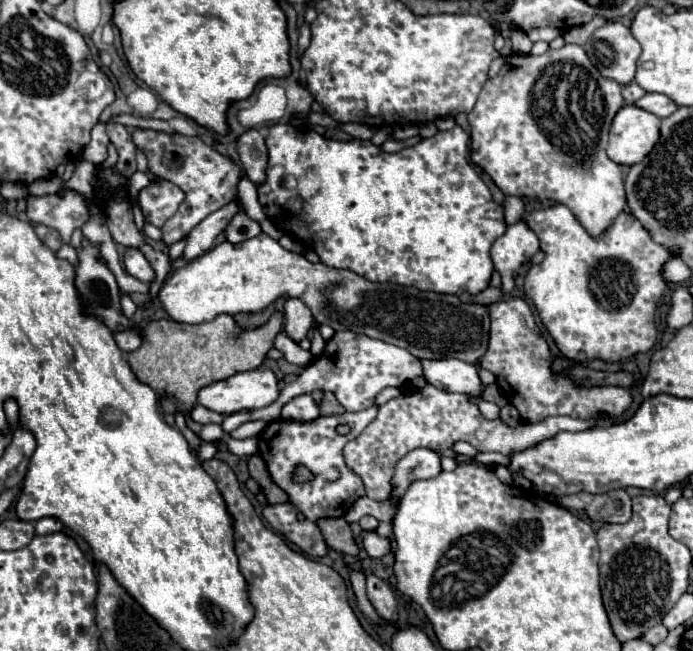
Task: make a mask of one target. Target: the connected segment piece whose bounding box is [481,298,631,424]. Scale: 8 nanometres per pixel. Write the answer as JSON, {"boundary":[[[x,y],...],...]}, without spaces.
{"boundary":[[[521,298],[499,300],[489,306],[491,338],[481,368],[495,374],[507,402],[511,402],[525,424],[541,422],[541,416],[621,416],[631,406],[631,394],[625,388],[577,388],[569,378],[551,372],[551,352],[539,334],[531,308]]]}

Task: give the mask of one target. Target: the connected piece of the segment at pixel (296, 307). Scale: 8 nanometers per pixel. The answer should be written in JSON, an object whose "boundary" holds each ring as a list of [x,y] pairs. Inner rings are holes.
{"boundary":[[[289,298],[285,302],[285,332],[295,342],[301,342],[311,328],[313,328],[313,314],[311,314],[311,310],[301,300]]]}

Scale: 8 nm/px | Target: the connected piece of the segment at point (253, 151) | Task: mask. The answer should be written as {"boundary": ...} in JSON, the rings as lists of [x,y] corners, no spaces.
{"boundary":[[[257,128],[243,132],[237,138],[235,148],[251,182],[261,184],[265,180],[265,166],[267,166],[267,146],[263,134]]]}

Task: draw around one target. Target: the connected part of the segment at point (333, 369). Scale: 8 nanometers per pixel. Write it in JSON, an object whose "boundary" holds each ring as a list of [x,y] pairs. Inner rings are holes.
{"boundary":[[[335,332],[335,336],[325,344],[323,354],[317,360],[313,360],[311,366],[307,366],[295,382],[291,382],[283,388],[283,394],[279,394],[277,402],[273,402],[271,406],[265,406],[261,410],[229,414],[229,416],[225,416],[221,426],[225,432],[231,432],[247,420],[265,420],[265,422],[277,420],[281,416],[281,406],[287,400],[291,400],[299,394],[311,394],[313,390],[331,390],[337,396],[337,400],[345,406],[345,410],[359,412],[359,410],[369,408],[383,388],[387,388],[387,386],[399,388],[417,376],[421,376],[421,360],[415,358],[413,354],[409,354],[407,350],[387,344],[383,340],[363,336],[363,334]]]}

